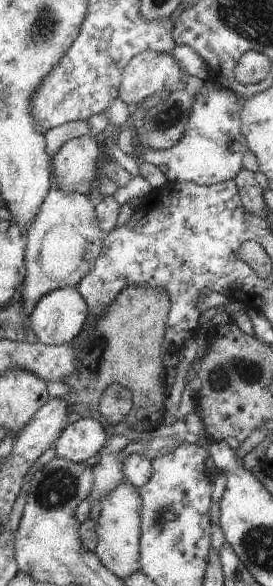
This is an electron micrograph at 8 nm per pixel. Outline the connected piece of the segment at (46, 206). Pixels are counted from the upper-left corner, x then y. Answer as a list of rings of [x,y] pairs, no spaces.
[[[51,187],[39,207],[35,220],[27,227],[24,258],[25,278],[16,299],[21,302],[22,327],[26,341],[38,336],[31,330],[31,313],[44,295],[60,288],[76,287],[94,267],[107,232],[98,225],[89,196],[66,193]]]

